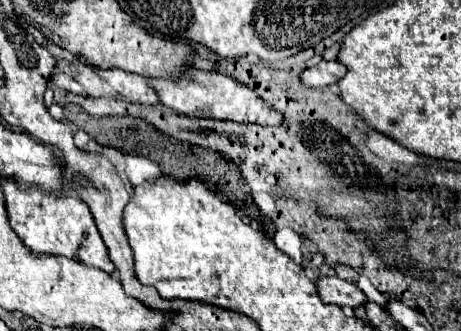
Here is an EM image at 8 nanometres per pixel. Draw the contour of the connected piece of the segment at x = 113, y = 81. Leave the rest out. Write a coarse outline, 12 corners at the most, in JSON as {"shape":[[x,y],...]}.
{"shape":[[98,70],[124,98],[158,104],[148,80],[124,70]]}

